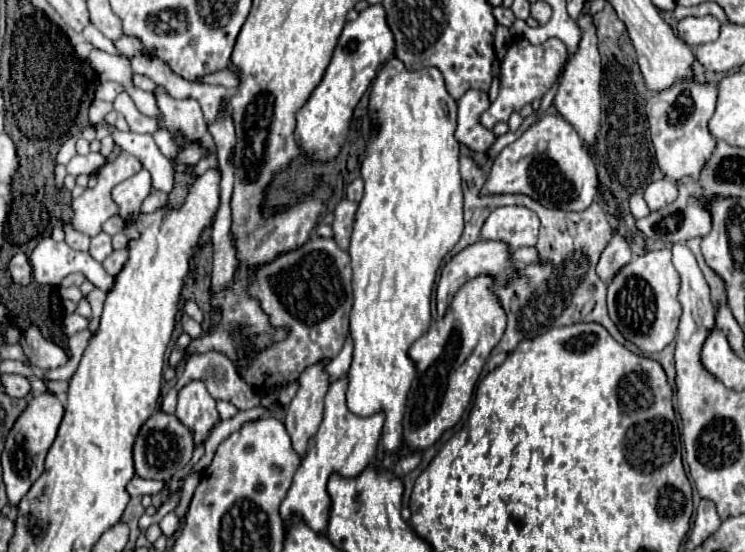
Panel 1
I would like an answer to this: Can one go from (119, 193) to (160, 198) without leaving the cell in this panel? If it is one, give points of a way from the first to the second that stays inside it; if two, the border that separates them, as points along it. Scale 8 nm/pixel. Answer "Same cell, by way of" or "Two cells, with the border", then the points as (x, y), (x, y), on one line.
Two cells, with the border (141, 214), (142, 203), (146, 200), (146, 197), (148, 197), (153, 188)

